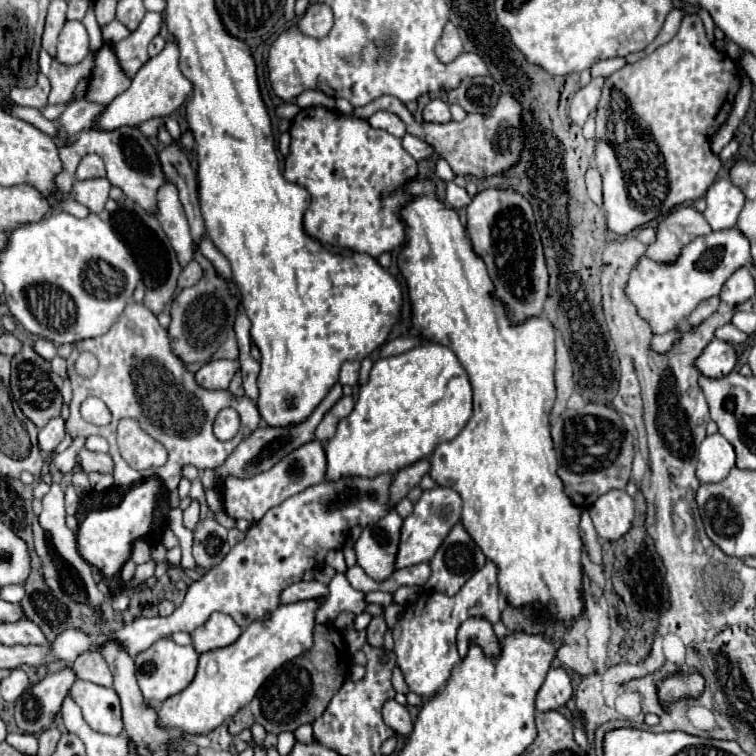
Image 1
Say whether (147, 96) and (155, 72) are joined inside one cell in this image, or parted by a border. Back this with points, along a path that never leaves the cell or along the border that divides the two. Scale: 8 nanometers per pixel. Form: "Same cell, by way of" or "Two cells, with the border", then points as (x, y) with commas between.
Same cell, by way of (148, 83)

